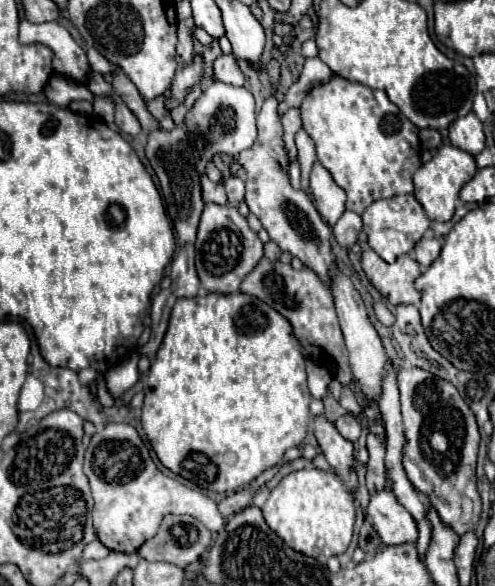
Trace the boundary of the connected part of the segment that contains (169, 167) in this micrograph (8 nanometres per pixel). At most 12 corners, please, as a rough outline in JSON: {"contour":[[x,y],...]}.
{"contour":[[212,82],[174,130],[148,136],[174,222],[172,286],[152,300],[154,358],[174,302],[194,298],[198,168],[256,142],[254,98]]}

